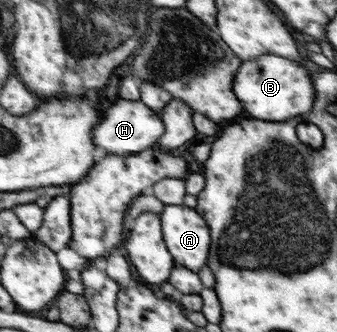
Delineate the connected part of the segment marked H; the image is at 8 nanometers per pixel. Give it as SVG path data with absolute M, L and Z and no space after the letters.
M118 97L115 103L106 105L105 115L102 125L94 130L94 143L98 143L98 147L104 147L112 155L130 155L146 151L150 147L158 147L166 133L166 123L161 113L152 111L141 99L130 101Z

